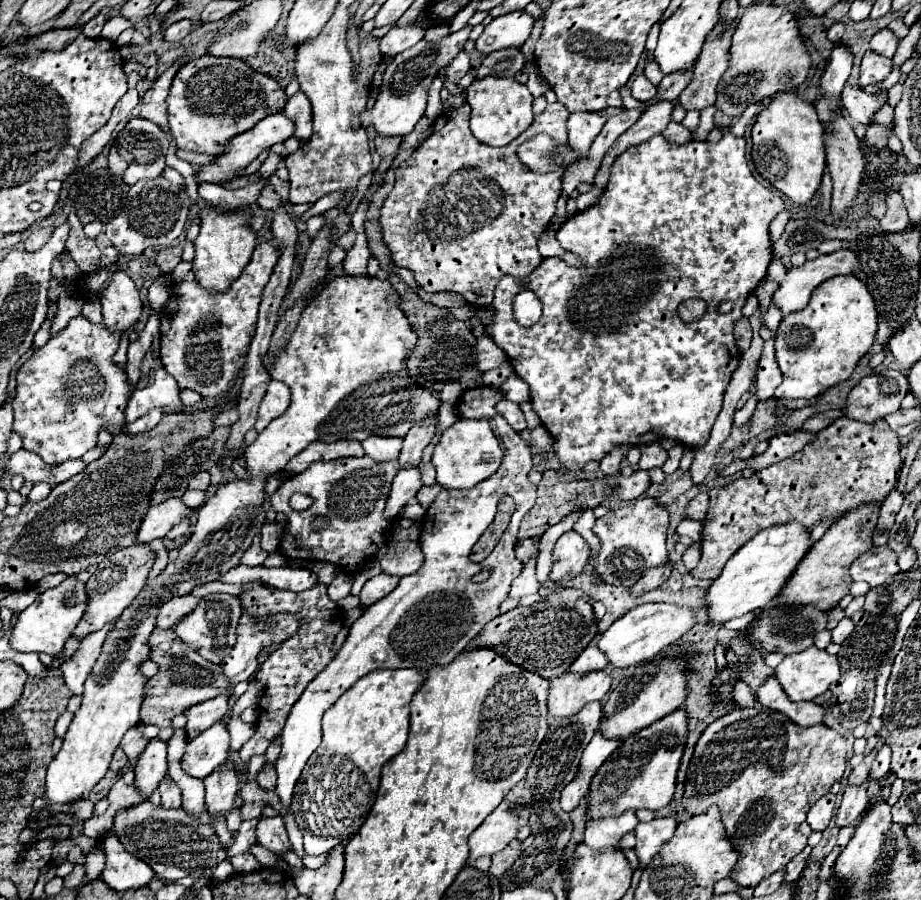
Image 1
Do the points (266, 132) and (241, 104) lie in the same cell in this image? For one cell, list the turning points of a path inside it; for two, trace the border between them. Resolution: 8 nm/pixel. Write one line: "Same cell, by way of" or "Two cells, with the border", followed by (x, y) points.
Two cells, with the border (215, 157), (223, 154), (228, 144), (235, 137), (244, 132), (248, 133), (251, 131), (266, 116), (283, 112)

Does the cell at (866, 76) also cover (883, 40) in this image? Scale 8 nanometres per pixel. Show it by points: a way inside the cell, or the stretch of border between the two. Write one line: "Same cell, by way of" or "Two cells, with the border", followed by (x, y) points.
Two cells, with the border (871, 51), (876, 52), (881, 56), (885, 56), (885, 58), (892, 59)

